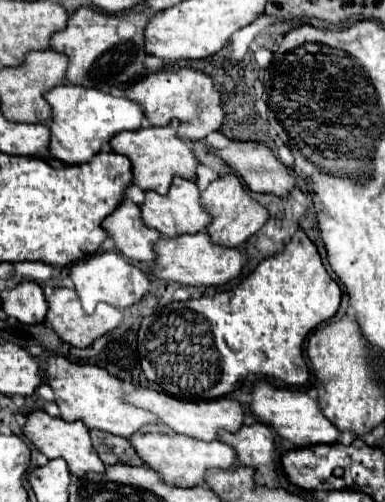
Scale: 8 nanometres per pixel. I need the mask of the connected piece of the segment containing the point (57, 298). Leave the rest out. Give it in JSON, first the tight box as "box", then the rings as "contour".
{"box":[46,289,122,347],"contour":[[[54,289],[54,293],[50,293],[46,297],[48,301],[48,313],[46,313],[46,321],[52,325],[52,329],[62,337],[62,341],[74,345],[74,347],[88,347],[94,339],[98,339],[100,335],[112,331],[114,327],[120,325],[122,321],[122,311],[112,307],[112,305],[106,305],[106,303],[100,303],[96,307],[96,311],[92,315],[86,315],[82,311],[82,305],[80,305],[80,299],[78,295],[74,293],[74,289]]]}

